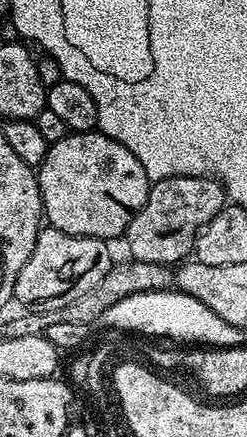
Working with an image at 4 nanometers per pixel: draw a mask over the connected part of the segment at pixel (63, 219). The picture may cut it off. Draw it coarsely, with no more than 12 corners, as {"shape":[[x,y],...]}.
{"shape":[[98,132],[37,168],[53,228],[112,240],[145,204],[137,156]]}

